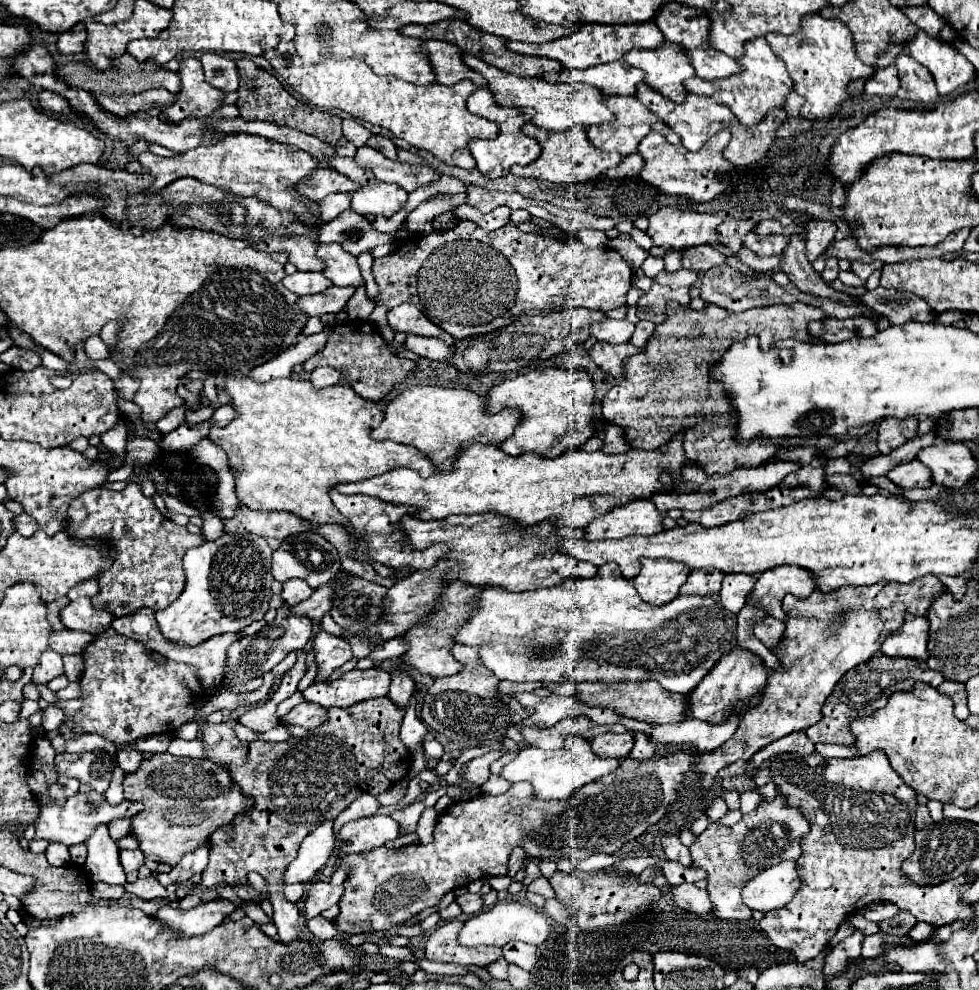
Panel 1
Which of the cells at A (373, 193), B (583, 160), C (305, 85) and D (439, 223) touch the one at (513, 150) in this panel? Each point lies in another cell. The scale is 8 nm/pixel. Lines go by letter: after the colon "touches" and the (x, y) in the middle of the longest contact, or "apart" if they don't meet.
A: apart
B: touches (533, 139)
C: touches (478, 138)
D: apart

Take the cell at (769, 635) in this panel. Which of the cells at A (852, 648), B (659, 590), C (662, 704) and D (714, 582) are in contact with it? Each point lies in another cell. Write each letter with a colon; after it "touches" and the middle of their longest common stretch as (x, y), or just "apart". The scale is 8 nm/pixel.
A: touches (780, 637)
B: apart
C: apart
D: apart

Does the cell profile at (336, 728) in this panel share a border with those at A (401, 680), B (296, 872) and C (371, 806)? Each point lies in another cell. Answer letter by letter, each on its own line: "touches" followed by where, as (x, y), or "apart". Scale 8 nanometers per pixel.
A: touches (395, 704)
B: touches (298, 849)
C: touches (355, 800)

